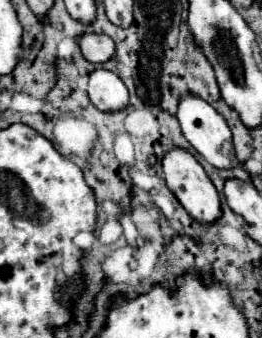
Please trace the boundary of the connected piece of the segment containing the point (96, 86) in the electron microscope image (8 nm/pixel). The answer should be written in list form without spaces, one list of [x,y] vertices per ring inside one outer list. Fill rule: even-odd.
[[[97,69],[89,75],[89,99],[91,103],[105,113],[117,113],[127,109],[129,105],[129,91],[125,83],[107,69]]]

